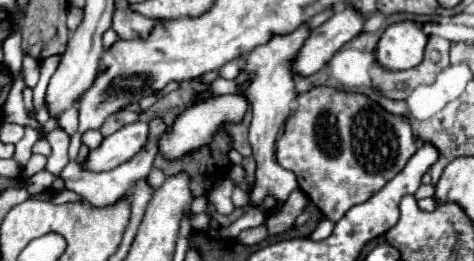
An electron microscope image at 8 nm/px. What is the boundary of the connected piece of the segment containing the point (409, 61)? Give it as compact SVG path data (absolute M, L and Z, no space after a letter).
M415 22L391 24L377 42L375 60L385 70L407 70L423 60L427 36Z

